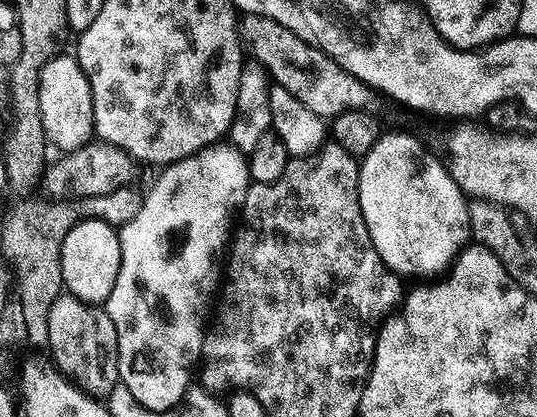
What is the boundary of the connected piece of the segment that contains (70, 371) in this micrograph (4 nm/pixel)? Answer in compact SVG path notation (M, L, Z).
M62 292L52 303L52 311L48 311L48 335L45 344L50 345L49 356L58 370L69 381L73 381L79 389L83 389L90 397L109 398L110 392L120 384L118 380L118 344L116 343L116 323L106 314L102 305L89 305L68 292Z

